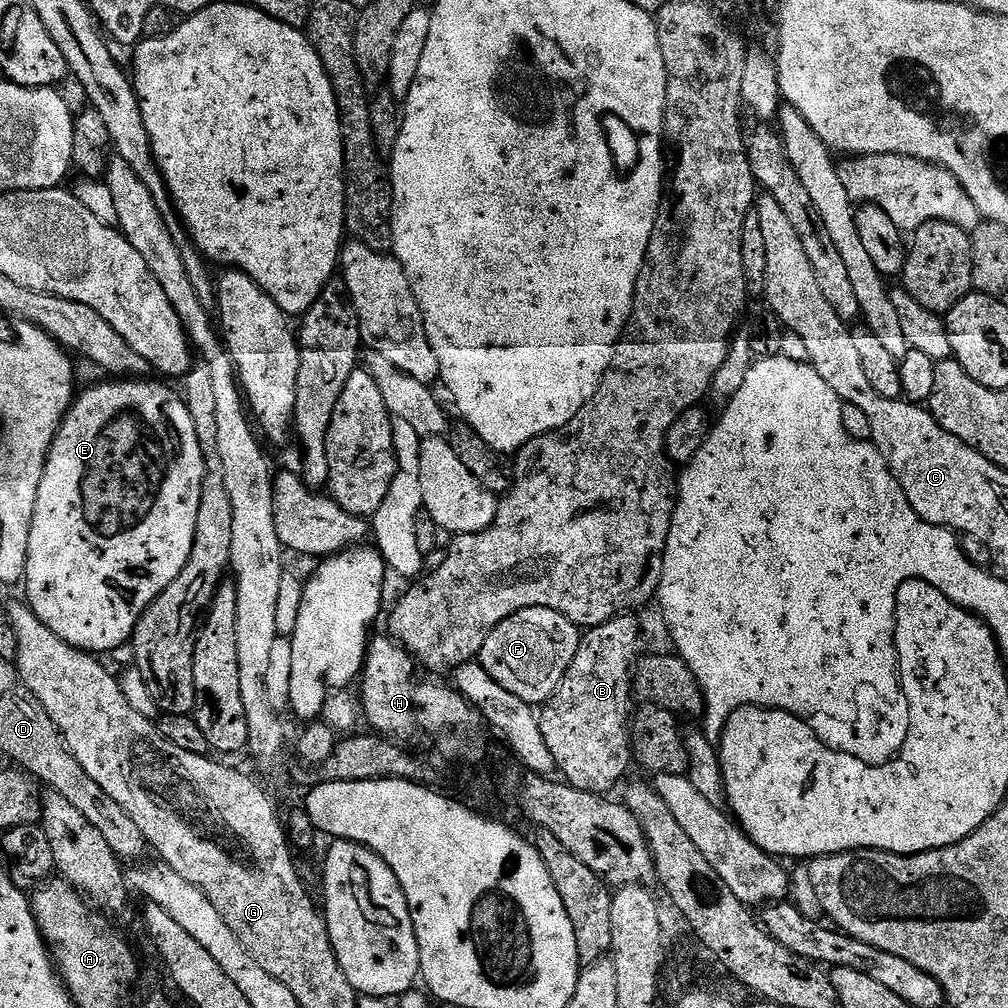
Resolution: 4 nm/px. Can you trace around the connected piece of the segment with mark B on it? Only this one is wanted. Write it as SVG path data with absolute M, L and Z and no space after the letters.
M632 614L615 616L613 620L587 629L581 635L574 662L570 662L570 670L566 670L558 690L548 703L539 709L542 738L546 738L550 754L554 754L556 772L578 790L597 794L611 793L608 791L627 774L628 767L633 767L630 725L634 719L632 700L634 701L634 665L638 659L636 647L640 644L640 624L636 618Z

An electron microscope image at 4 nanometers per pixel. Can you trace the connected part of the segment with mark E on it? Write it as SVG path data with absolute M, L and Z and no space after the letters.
M116 378L111 382L101 382L85 387L72 401L72 407L69 408L67 416L60 424L60 433L54 438L52 449L48 452L48 461L44 467L42 474L42 482L38 486L38 502L34 506L34 522L30 526L30 542L28 543L28 561L26 562L26 570L24 571L24 581L22 588L28 591L26 603L28 607L34 610L34 614L38 614L38 618L46 626L50 626L50 630L54 630L54 634L58 634L58 638L62 638L70 646L81 648L83 652L91 652L93 654L101 654L100 652L112 652L115 648L120 648L129 643L136 629L136 624L140 620L140 615L152 605L154 598L158 598L162 594L162 590L166 590L166 586L170 586L170 582L174 582L174 578L178 578L178 574L182 574L182 566L186 566L186 562L190 558L190 550L194 546L194 526L198 522L198 502L202 498L202 482L204 481L204 455L200 449L198 442L198 434L194 434L194 421L190 418L190 410L186 410L183 395L179 391L176 392L171 388L171 383L161 382L159 379L153 378Z

